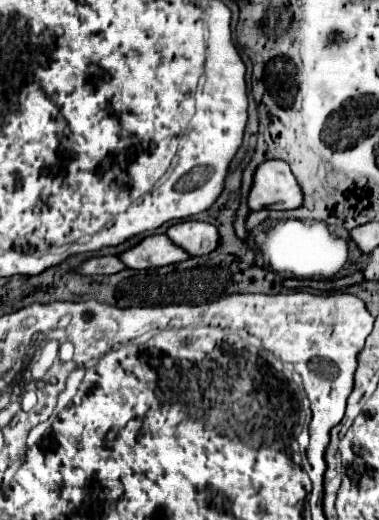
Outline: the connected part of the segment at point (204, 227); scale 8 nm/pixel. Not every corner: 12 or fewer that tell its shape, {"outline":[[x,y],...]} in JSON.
{"outline":[[186,220],[168,238],[192,256],[220,246],[218,228]]}

